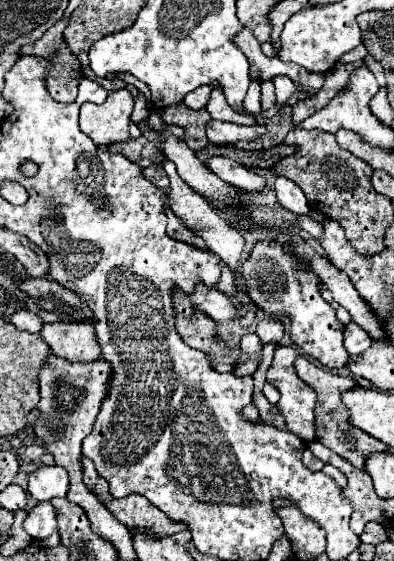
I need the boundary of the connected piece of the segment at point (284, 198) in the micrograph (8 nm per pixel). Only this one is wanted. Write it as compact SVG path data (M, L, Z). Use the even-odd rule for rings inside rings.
M278 176L274 188L276 188L276 196L278 196L278 202L280 202L282 208L294 212L296 216L302 216L302 214L310 212L310 206L306 202L304 192L292 180L288 180L284 176Z

